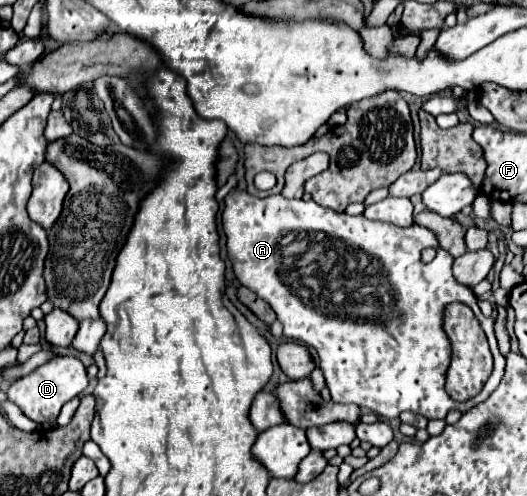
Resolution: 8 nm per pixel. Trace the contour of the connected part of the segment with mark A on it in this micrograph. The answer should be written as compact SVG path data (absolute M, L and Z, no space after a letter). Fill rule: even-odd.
M233 189L227 197L225 197L225 211L223 211L223 231L225 231L225 225L227 225L227 255L233 263L233 271L239 279L241 285L249 287L251 291L255 291L261 299L265 299L273 311L277 313L277 319L281 321L283 325L283 335L291 341L297 341L297 343L303 343L307 347L313 347L319 355L319 367L323 371L323 377L325 377L325 383L327 383L327 389L331 391L331 399L335 403L355 403L363 409L369 409L373 411L377 417L387 417L387 419L393 419L393 417L399 417L403 411L411 411L411 413L417 413L417 415L423 415L425 419L445 419L445 415L451 411L451 409L459 409L459 411L469 411L471 407L475 407L477 403L485 401L493 389L499 385L501 377L503 377L503 369L505 369L505 357L499 353L497 349L497 339L495 339L495 331L493 331L493 325L495 321L491 317L485 317L477 305L477 297L473 291L469 291L467 287L459 285L455 279L453 279L453 273L451 273L451 265L453 265L453 257L451 255L445 255L445 251L441 251L439 243L437 243L437 237L433 235L433 231L421 227L421 225L411 225L411 227L397 227L397 225L389 225L389 223L383 223L383 221L369 221L365 219L363 215L357 215L357 217L351 217L347 213L337 213L333 209L325 209L321 205L317 205L315 201L293 201L293 199L285 199L283 195L269 195L269 197L253 197L249 195L247 191L237 191ZM425 247L433 247L437 249L437 255L433 261L425 263L421 261L421 251ZM451 301L461 301L465 305L469 305L473 309L473 313L477 315L487 339L489 339L489 347L491 347L491 353L493 353L493 359L495 359L495 367L493 367L493 373L491 377L487 379L485 387L481 389L481 393L469 401L463 401L463 403L457 403L453 401L447 393L445 393L445 373L447 373L447 367L451 363L451 347L449 347L449 341L445 339L445 331L441 329L441 323L443 323L443 309L447 303Z

